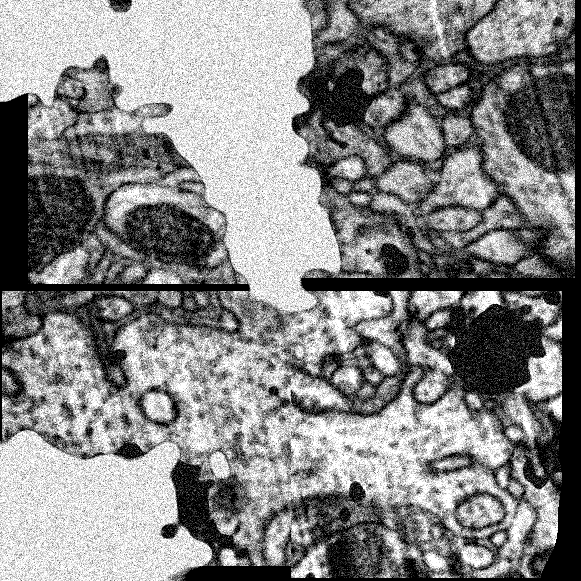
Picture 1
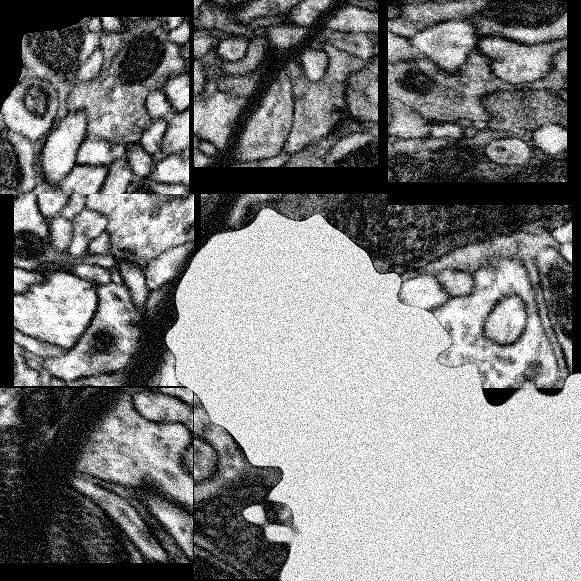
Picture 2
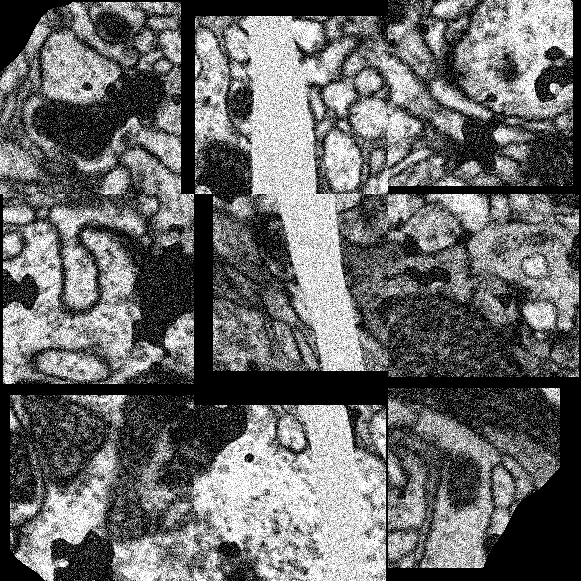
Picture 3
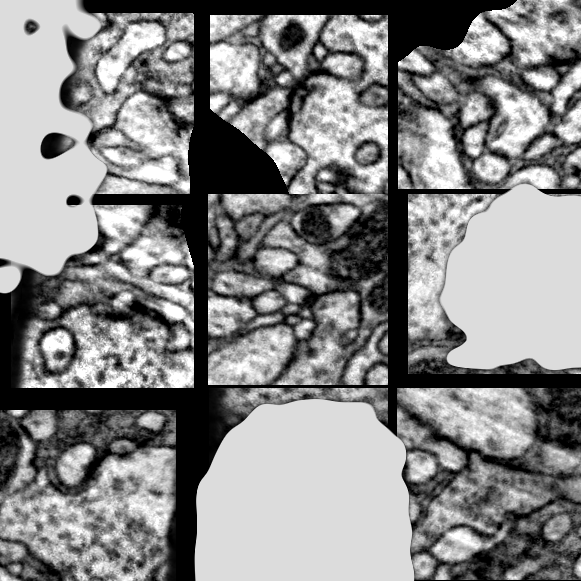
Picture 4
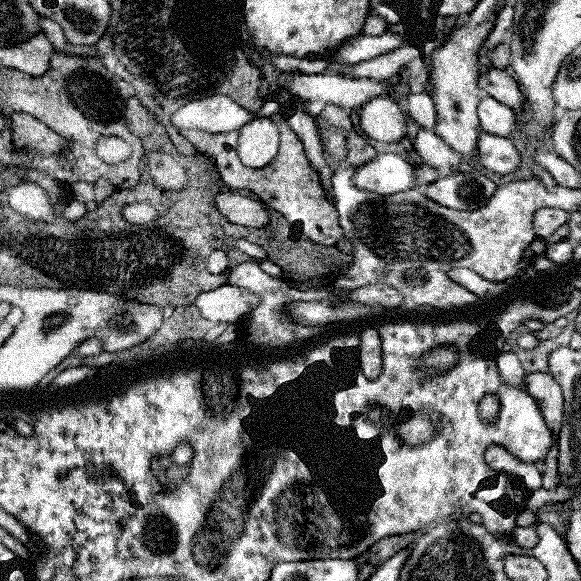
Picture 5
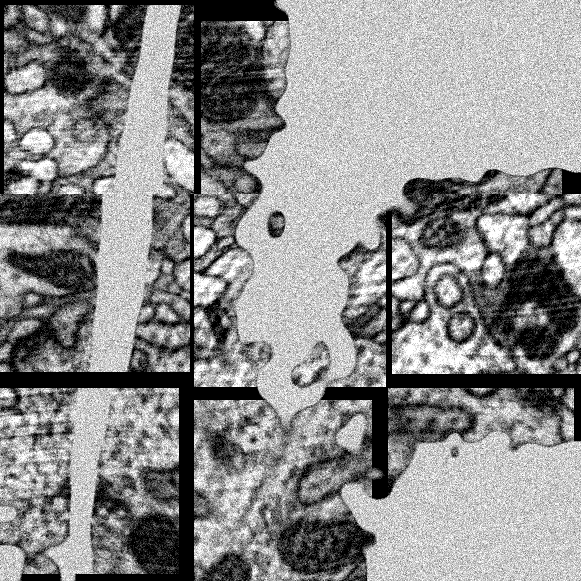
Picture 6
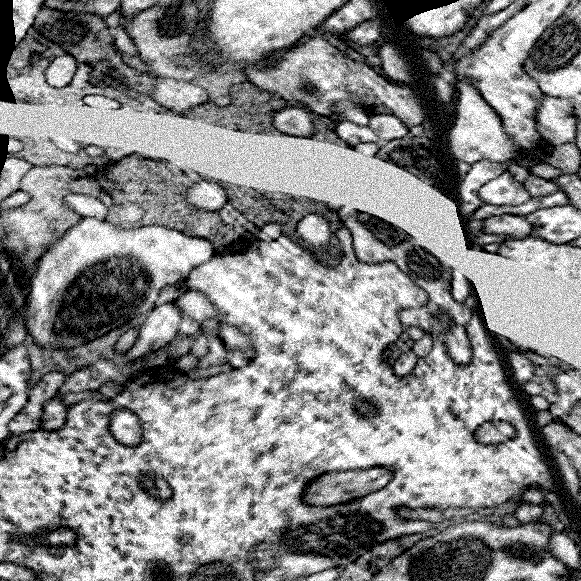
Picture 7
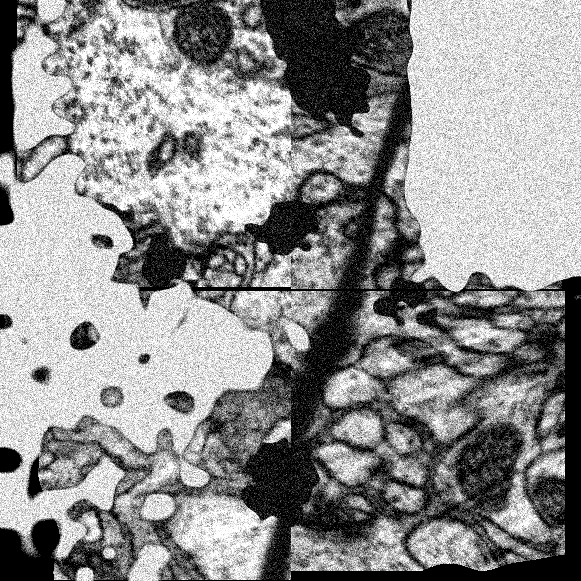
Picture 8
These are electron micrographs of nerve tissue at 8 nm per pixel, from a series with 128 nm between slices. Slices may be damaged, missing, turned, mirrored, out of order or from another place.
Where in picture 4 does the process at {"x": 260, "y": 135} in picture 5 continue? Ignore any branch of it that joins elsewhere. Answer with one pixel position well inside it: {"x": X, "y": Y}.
{"x": 461, "y": 544}

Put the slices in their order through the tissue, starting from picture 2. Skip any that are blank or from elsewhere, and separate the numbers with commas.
2, 3, 5, 6, 4, 7, 8, 1

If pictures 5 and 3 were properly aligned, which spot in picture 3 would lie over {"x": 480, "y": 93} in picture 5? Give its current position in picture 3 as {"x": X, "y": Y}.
{"x": 346, "y": 35}

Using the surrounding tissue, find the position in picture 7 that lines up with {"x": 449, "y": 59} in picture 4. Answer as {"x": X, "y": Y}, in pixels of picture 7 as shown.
{"x": 456, "y": 13}

